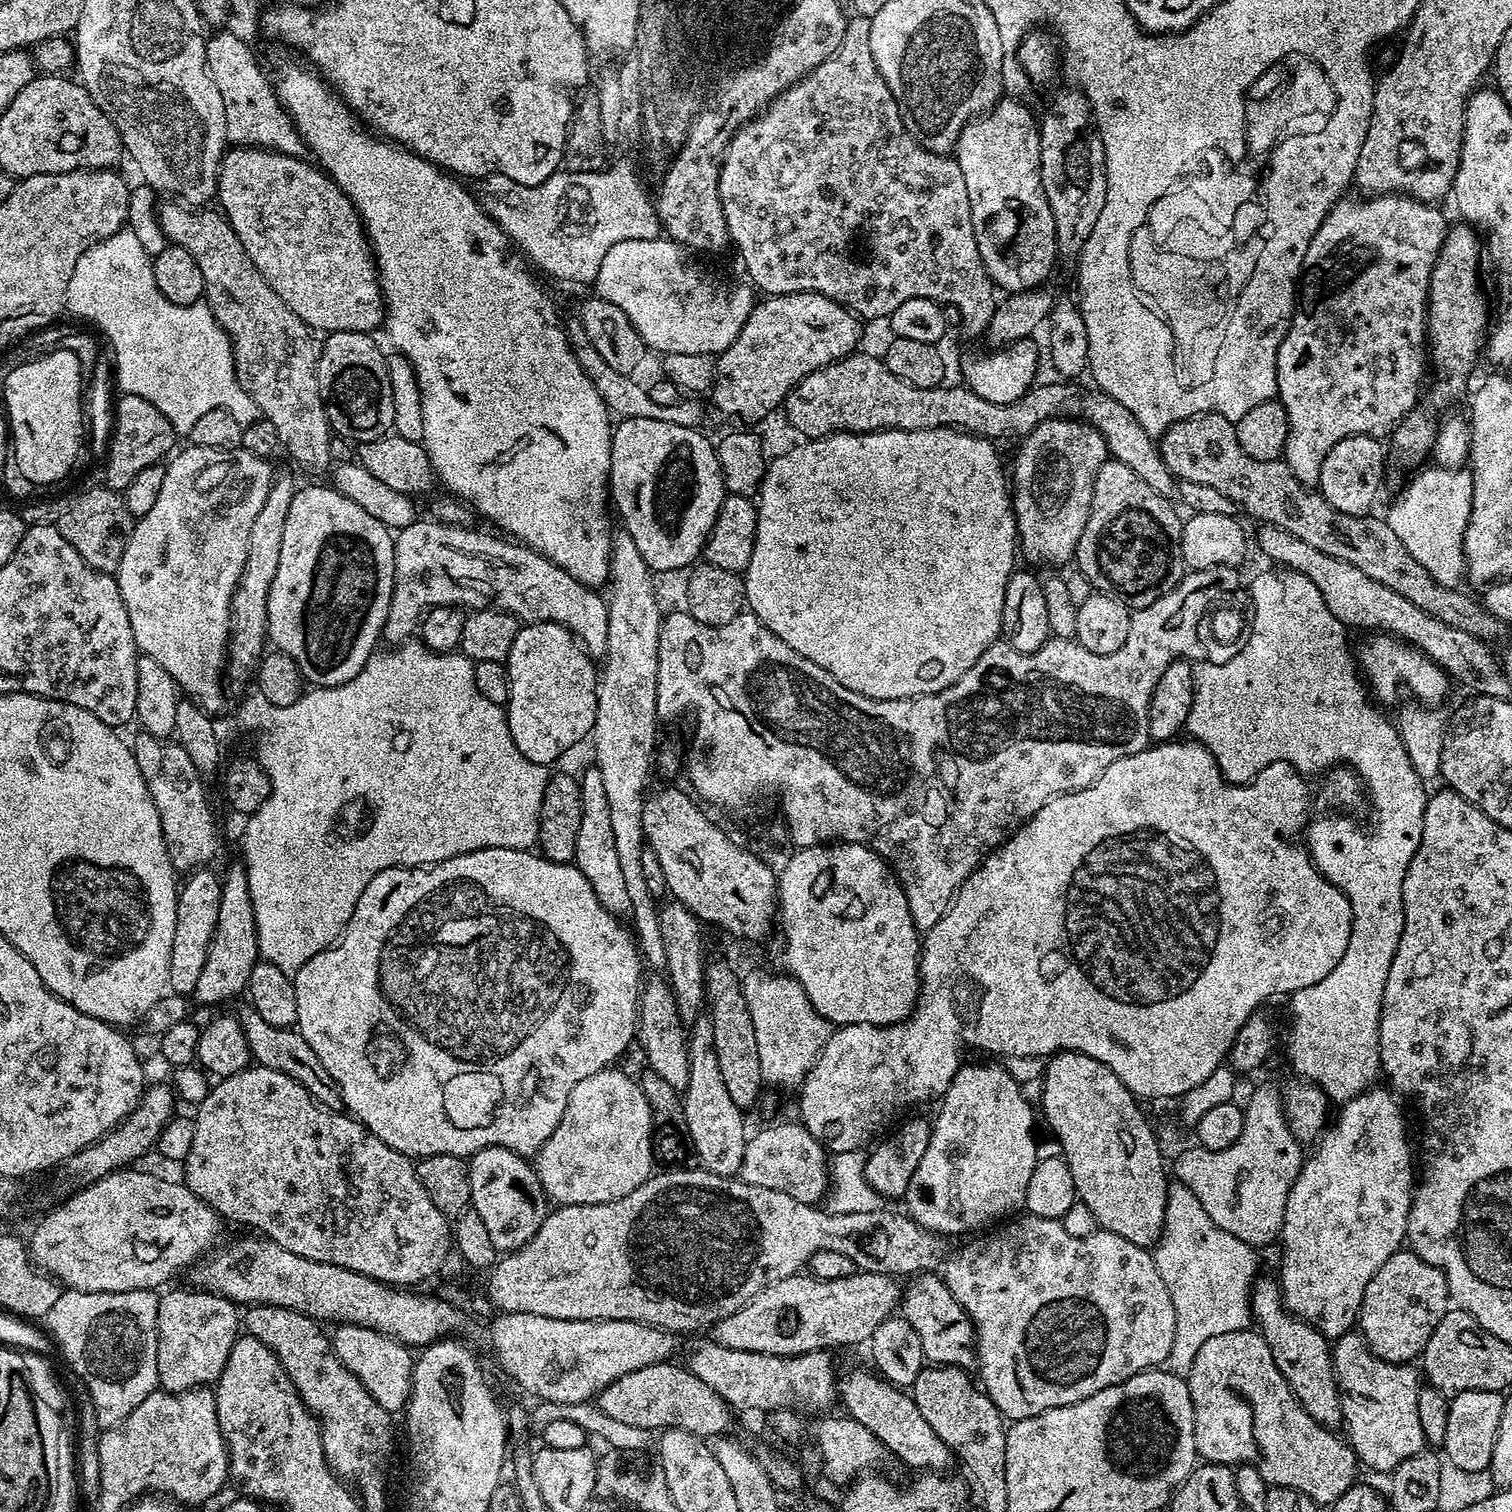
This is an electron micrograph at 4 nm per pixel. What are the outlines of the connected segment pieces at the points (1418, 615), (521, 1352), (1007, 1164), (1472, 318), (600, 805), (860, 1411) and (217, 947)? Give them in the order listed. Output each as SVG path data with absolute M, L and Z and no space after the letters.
M1260 524L1257 527L1254 544L1260 547L1264 556L1273 560L1273 565L1283 566L1293 572L1300 572L1322 594L1322 602L1338 618L1340 623L1352 628L1372 628L1373 633L1384 633L1396 637L1397 640L1406 640L1413 648L1420 649L1424 655L1440 665L1453 681L1461 680L1468 688L1473 688L1473 693L1481 696L1509 695L1510 682L1506 678L1501 661L1491 653L1489 645L1484 641L1466 634L1466 630L1454 630L1447 628L1442 622L1438 622L1426 610L1414 606L1390 590L1390 586L1382 586L1382 582L1374 582L1367 574L1362 574L1358 566L1350 566L1350 562L1342 562L1342 558L1330 558L1330 554L1322 554L1310 546L1310 542L1302 542L1294 534L1282 530L1273 524Z
M500 1312L488 1328L492 1352L506 1375L516 1380L537 1401L550 1403L582 1403L599 1397L603 1388L610 1386L622 1374L630 1374L642 1366L662 1364L673 1359L676 1352L677 1333L633 1320L563 1320L542 1318L542 1314Z
M961 1063L943 1094L944 1128L933 1127L926 1154L922 1154L922 1162L918 1162L902 1197L906 1214L915 1224L945 1238L960 1236L963 1232L979 1233L1015 1213L1015 1208L1019 1209L1024 1203L1026 1185L1030 1183L1030 1174L1037 1162L1038 1135L1036 1120L1032 1117L1033 1101L1024 1096L1023 1087L1003 1063L968 1063Z
M1453 227L1444 239L1428 287L1430 360L1436 363L1437 370L1444 375L1433 384L1431 381L1427 389L1426 404L1428 400L1432 408L1448 408L1463 394L1464 376L1471 374L1476 359L1485 351L1486 333L1490 327L1490 300L1480 290L1482 240L1471 227L1459 227Z
M589 766L580 781L580 809L582 810L582 826L578 826L578 846L576 847L575 865L582 874L586 874L586 882L598 894L598 902L611 916L624 918L631 913L629 893L626 891L625 879L622 878L621 863L618 862L617 847L614 846L613 827L610 826L609 803L606 802L605 787L602 774L595 766Z
M852 1370L841 1375L838 1382L838 1398L841 1406L843 1404L846 1408L845 1413L868 1428L887 1447L889 1453L902 1463L909 1464L912 1468L920 1468L916 1470L931 1470L936 1474L948 1470L944 1468L954 1464L953 1454L946 1442L942 1442L942 1438L934 1434L930 1422L922 1418L911 1395L887 1382L877 1373L870 1372Z
M236 862L229 866L228 873L223 873L220 889L222 902L218 902L218 926L214 930L214 938L206 954L206 966L202 966L202 974L194 990L194 1000L196 996L200 1004L222 1004L235 996L243 997L250 982L251 971L260 956L254 906L250 902L250 890L243 863Z

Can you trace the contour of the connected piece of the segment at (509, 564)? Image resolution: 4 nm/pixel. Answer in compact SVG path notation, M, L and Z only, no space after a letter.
M413 519L394 536L394 586L383 634L389 645L411 641L424 613L434 606L454 606L461 610L493 607L509 612L521 622L565 624L589 656L604 656L608 605L597 589L586 587L566 574L566 570L519 542L471 532L473 529L468 526L427 519Z

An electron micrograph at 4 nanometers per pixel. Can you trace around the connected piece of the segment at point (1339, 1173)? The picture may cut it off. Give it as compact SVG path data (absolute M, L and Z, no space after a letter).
M1373 1086L1368 1091L1347 1101L1336 1121L1331 1121L1330 1127L1320 1136L1318 1143L1311 1149L1310 1155L1305 1159L1304 1167L1300 1169L1298 1178L1286 1198L1286 1214L1284 1226L1279 1233L1279 1243L1284 1243L1284 1249L1280 1252L1280 1276L1278 1283L1280 1295L1284 1298L1284 1306L1293 1316L1304 1320L1312 1328L1316 1328L1323 1336L1335 1338L1344 1336L1347 1332L1357 1327L1362 1298L1366 1294L1366 1286L1370 1286L1370 1278L1378 1274L1382 1262L1390 1258L1396 1252L1401 1251L1408 1234L1408 1219L1410 1218L1410 1206L1412 1205L1412 1193L1414 1191L1414 1144L1408 1141L1408 1120L1404 1117L1405 1105L1398 1099L1397 1093L1387 1087Z

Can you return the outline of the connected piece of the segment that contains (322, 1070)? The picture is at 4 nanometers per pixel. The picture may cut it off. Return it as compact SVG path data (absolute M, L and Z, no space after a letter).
M245 1006L238 1012L238 1019L242 1030L246 1034L246 1042L251 1059L261 1068L278 1070L278 1074L286 1074L298 1082L312 1096L313 1100L322 1108L340 1110L344 1108L344 1099L340 1096L340 1088L330 1078L330 1070L318 1062L318 1054L310 1050L310 1042L302 1038L302 1034L295 1027L283 1028L282 1026L270 1026L251 1006Z

